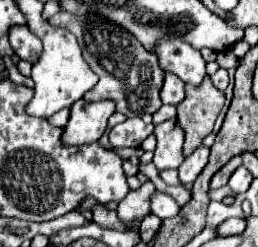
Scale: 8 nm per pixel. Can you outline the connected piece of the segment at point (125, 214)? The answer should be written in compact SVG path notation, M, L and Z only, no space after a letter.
M146 182L142 184L140 190L136 192L130 192L124 200L120 200L118 203L116 212L118 212L118 218L128 224L132 222L132 218L142 218L142 216L148 216L150 214L150 196L154 192L154 184L152 182Z

